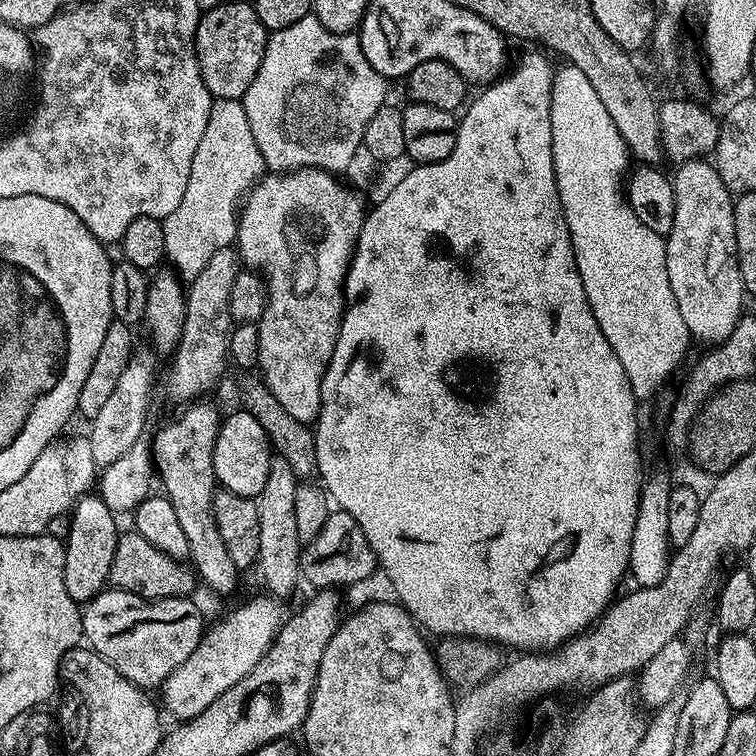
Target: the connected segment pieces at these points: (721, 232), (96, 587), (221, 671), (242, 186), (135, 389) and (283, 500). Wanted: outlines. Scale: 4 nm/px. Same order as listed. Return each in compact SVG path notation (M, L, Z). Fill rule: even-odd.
M703 157L681 161L677 165L678 170L671 175L672 189L674 190L675 212L674 222L671 230L668 233L665 244L667 246L667 262L666 270L670 279L670 288L674 293L674 300L678 305L678 310L681 311L682 320L687 326L689 335L696 341L702 340L705 344L717 344L729 337L733 333L736 321L738 321L741 313L742 298L744 298L743 284L740 278L740 268L736 264L736 232L733 224L733 214L735 212L735 203L732 193L723 184L716 168L711 161Z
M89 494L72 509L70 519L72 531L68 533L68 539L63 541L64 581L66 594L70 594L72 600L83 606L103 592L108 584L110 562L114 562L118 535L117 517L107 508L106 502L101 500L99 495Z
M263 594L257 598L254 609L244 606L237 610L229 620L224 620L221 624L216 624L207 629L200 645L171 672L158 689L159 699L162 701L162 708L165 713L177 716L177 721L183 722L194 719L214 698L226 694L230 686L242 682L254 666L268 652L274 640L274 634L280 630L282 615L280 608L271 595ZM164 699L164 704L163 700ZM168 711L168 712L167 712Z
M213 99L210 118L206 122L206 130L198 141L198 150L194 150L194 162L190 162L190 178L186 182L186 192L182 194L182 202L169 216L164 217L164 254L167 263L174 269L181 281L191 282L202 274L206 262L218 254L218 250L229 247L236 239L237 205L252 185L265 175L264 159L258 150L258 142L254 142L254 134L250 134L250 122L246 119L243 103L239 100Z
M133 351L126 370L122 370L122 378L118 378L118 386L114 386L114 394L110 394L110 399L106 401L106 406L102 406L101 412L91 417L92 429L87 429L86 435L97 469L106 469L145 435L144 423L148 420L148 398L152 392L152 382L156 378L154 372L155 358L157 359L151 351L148 352Z
M279 454L273 455L270 462L270 474L266 474L266 486L262 486L260 495L255 497L258 510L258 558L260 576L273 597L288 596L296 588L296 579L301 579L300 554L302 541L298 534L298 525L294 519L294 494L298 478L290 470L290 462Z

